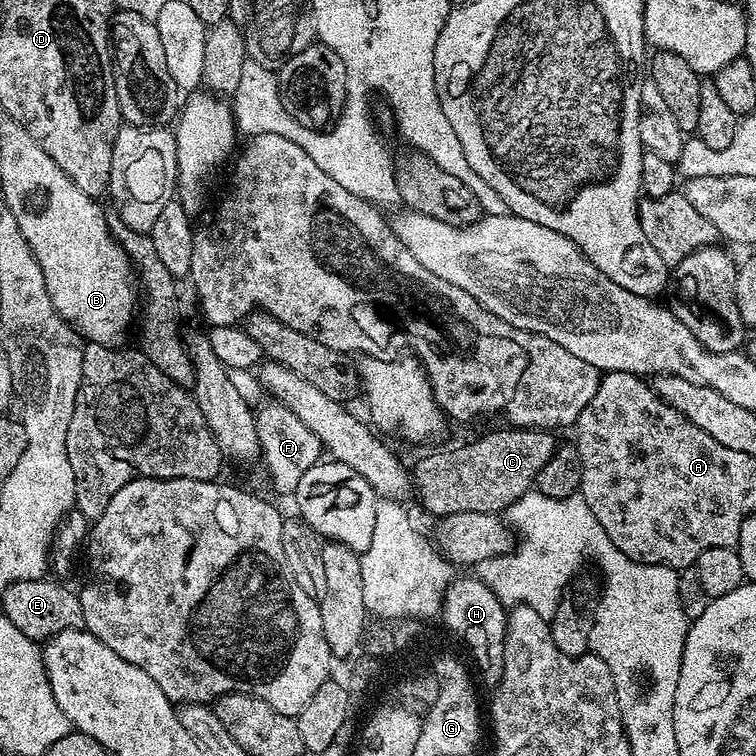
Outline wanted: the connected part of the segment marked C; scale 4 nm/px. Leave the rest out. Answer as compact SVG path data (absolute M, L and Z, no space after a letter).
M503 426L497 432L488 432L461 448L449 452L432 452L424 456L414 468L414 492L433 512L433 517L449 516L459 512L503 513L503 508L525 499L533 491L542 466L555 454L558 440L548 430L533 430Z

